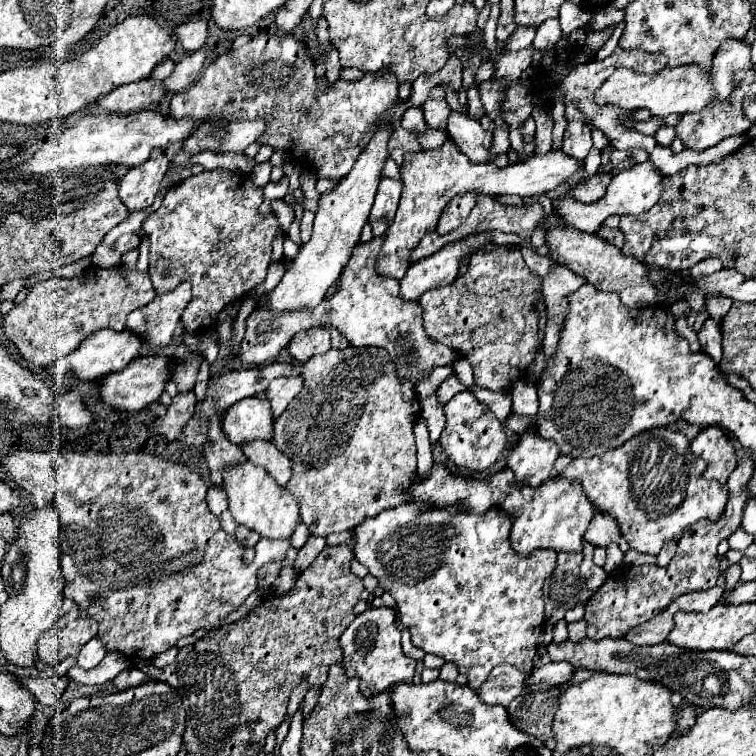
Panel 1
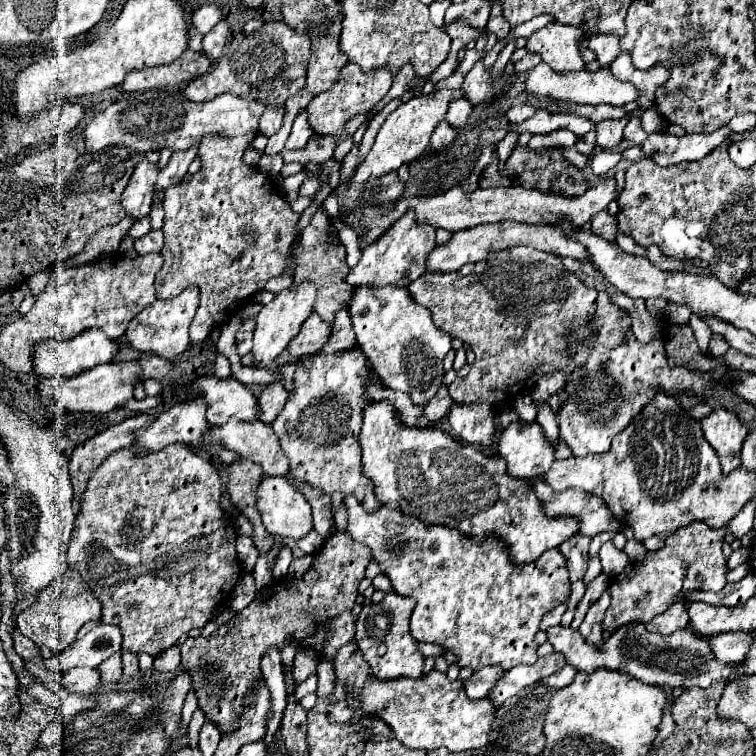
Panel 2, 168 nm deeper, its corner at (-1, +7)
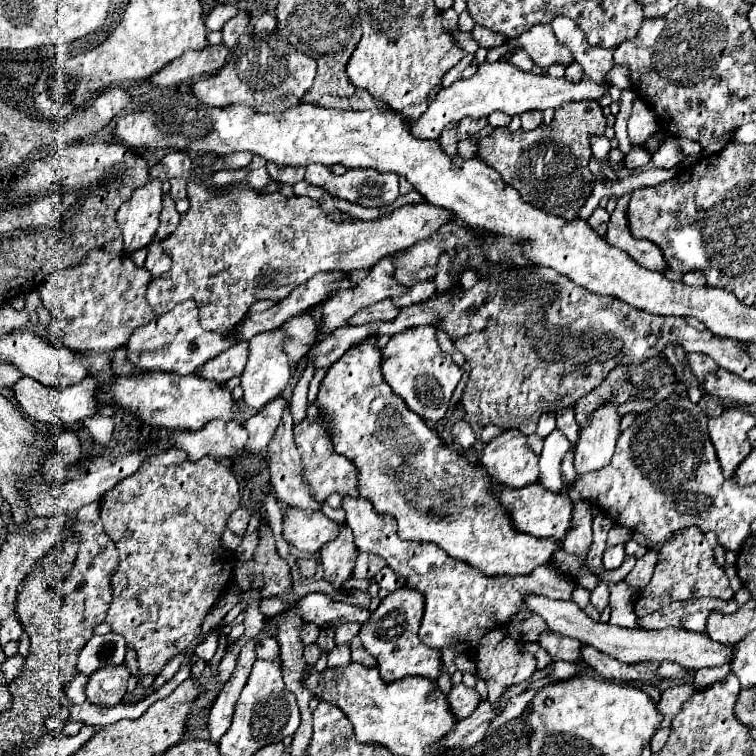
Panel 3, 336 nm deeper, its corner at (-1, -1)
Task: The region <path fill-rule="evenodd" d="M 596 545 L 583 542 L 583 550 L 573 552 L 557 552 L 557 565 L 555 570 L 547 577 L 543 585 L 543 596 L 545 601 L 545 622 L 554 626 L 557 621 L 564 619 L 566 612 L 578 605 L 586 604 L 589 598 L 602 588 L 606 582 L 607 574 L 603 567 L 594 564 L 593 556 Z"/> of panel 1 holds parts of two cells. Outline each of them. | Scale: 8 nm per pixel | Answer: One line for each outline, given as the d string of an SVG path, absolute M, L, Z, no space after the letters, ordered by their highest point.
M583 542L583 561L579 568L591 596L598 593L598 590L602 588L602 584L607 579L607 574L603 567L598 567L594 564L593 556L595 549L597 549L596 545L590 542Z
M583 550L557 552L555 570L547 577L542 589L547 624L554 626L564 619L569 609L578 603L586 604L591 598L579 570L582 561Z

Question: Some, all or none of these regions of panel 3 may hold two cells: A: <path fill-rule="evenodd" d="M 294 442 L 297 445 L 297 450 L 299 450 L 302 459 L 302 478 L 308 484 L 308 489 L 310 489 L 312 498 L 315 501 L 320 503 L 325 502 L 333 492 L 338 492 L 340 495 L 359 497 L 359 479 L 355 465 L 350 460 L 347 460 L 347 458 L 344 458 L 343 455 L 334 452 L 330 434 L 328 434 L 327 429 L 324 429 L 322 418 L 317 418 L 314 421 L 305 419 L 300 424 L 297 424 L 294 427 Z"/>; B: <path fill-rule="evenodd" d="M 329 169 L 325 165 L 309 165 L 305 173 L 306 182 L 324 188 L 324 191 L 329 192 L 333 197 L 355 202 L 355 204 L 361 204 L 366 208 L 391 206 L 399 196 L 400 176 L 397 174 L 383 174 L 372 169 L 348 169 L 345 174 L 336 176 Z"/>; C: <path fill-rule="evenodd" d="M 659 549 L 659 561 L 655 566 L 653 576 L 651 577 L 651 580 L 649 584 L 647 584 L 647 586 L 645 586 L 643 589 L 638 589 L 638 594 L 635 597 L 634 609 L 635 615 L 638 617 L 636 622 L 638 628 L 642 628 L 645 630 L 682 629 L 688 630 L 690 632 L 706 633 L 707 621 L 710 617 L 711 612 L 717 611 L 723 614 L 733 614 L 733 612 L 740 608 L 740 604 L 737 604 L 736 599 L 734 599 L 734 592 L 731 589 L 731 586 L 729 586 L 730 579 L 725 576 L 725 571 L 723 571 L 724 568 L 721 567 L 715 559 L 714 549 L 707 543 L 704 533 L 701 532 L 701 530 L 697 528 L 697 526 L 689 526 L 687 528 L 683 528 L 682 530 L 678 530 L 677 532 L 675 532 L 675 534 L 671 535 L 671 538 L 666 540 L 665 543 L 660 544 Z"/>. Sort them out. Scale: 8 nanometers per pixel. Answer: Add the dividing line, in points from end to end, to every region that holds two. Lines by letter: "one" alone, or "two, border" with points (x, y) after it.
A: one
B: one
C: two, border (733, 599), (703, 596), (675, 600), (660, 609), (638, 617)

